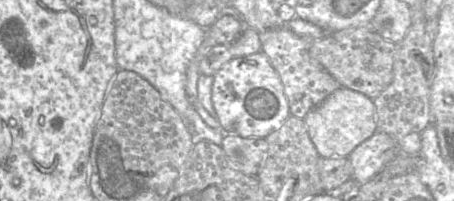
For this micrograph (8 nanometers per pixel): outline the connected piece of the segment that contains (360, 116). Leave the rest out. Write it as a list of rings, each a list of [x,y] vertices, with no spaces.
[[[340,87],[303,119],[308,133],[321,158],[345,158],[377,130],[376,109],[371,98]]]

